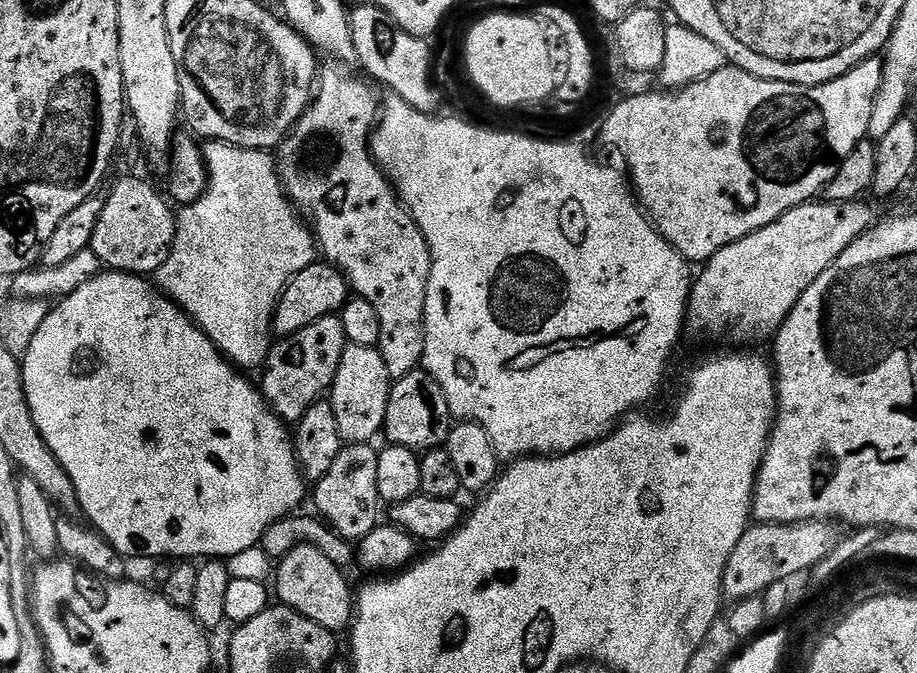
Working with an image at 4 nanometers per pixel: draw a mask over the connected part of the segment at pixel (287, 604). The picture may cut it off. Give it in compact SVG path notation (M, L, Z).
M297 544L289 547L284 556L284 561L279 561L278 567L274 572L274 592L280 595L279 603L285 608L292 608L298 614L310 618L310 622L318 622L326 631L333 634L340 634L340 631L347 629L351 625L354 615L354 588L348 585L348 580L343 576L341 565L330 562L326 554L322 554L319 548L309 544Z

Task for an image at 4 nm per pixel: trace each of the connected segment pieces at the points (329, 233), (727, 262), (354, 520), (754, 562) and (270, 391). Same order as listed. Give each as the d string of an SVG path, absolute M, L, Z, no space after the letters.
M328 62L319 69L318 83L314 88L314 95L308 109L300 115L300 121L296 127L285 136L284 140L275 149L274 159L276 161L276 172L284 184L284 193L292 201L297 212L310 225L318 245L318 252L327 263L334 265L337 270L347 279L351 291L357 297L370 306L378 313L378 319L382 321L382 338L379 342L379 350L382 354L382 362L386 362L386 370L393 381L398 381L406 374L417 371L421 367L424 358L424 315L426 314L426 286L430 282L430 270L432 269L432 255L430 246L422 234L422 230L414 222L414 218L400 202L400 197L391 180L385 176L376 159L372 157L371 139L378 119L378 100L372 97L372 92L356 76L351 76L347 72L345 65L340 62Z
M809 202L782 214L770 226L722 246L718 254L703 261L701 270L695 277L692 295L688 298L686 328L690 333L705 332L716 340L729 340L732 346L752 346L755 340L764 340L780 331L784 319L794 310L798 298L819 276L839 258L849 246L859 240L863 232L873 227L872 212L864 202L833 204L831 202Z
M371 443L350 444L341 448L338 458L334 458L334 466L316 485L316 508L319 519L323 520L337 536L349 542L359 542L364 536L375 530L381 523L380 508L382 501L378 494L378 452Z
M806 520L803 524L753 523L746 530L746 534L742 534L742 542L738 542L738 546L734 546L734 554L730 554L730 558L726 562L726 574L722 578L725 597L732 602L763 597L764 592L770 586L791 581L791 576L796 576L799 572L807 573L834 550L838 541L836 528L835 523L826 520Z
M339 315L322 318L273 343L268 362L262 369L262 391L268 405L281 420L298 422L302 414L306 414L306 410L331 389L334 374L338 374L338 362L342 362L342 350L348 343Z

